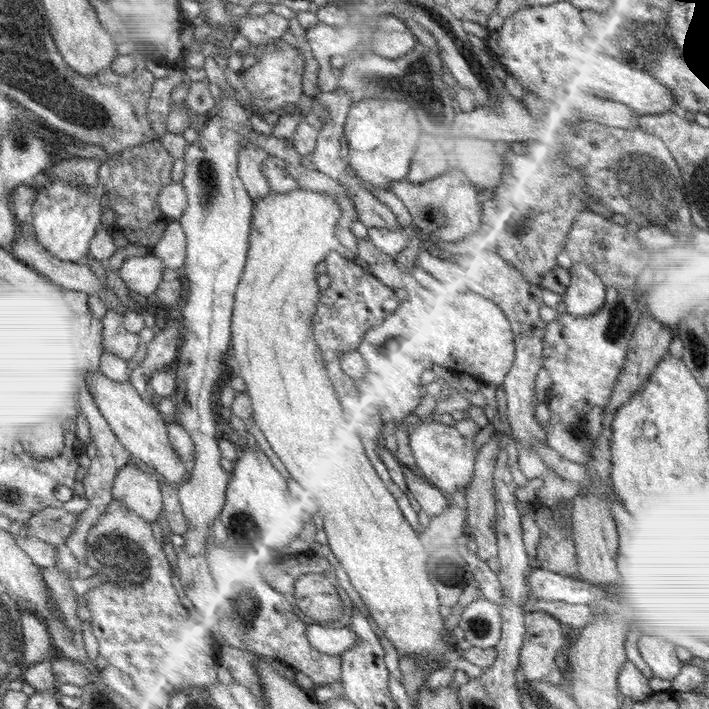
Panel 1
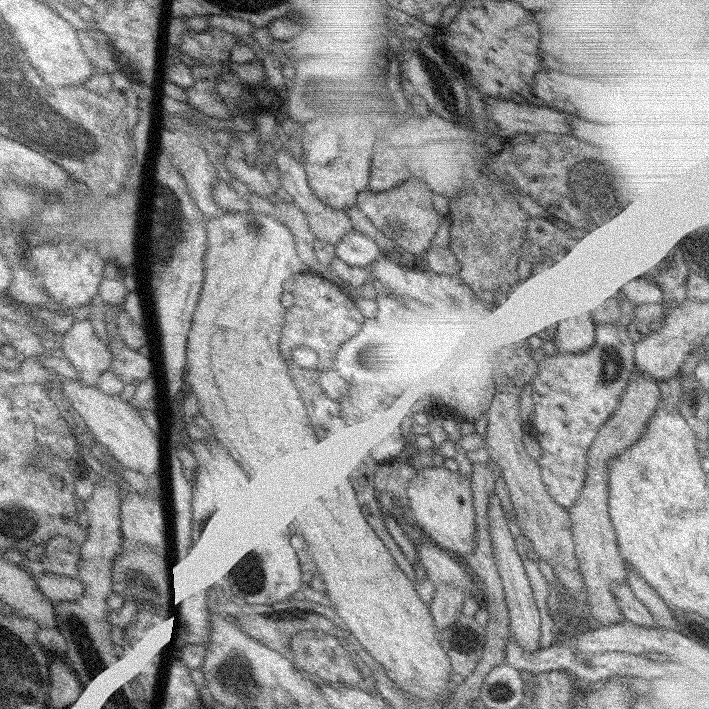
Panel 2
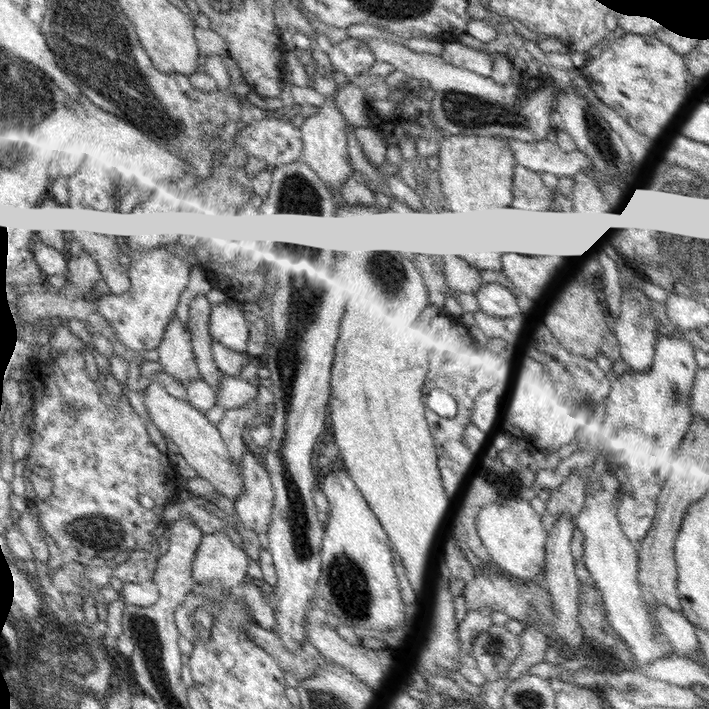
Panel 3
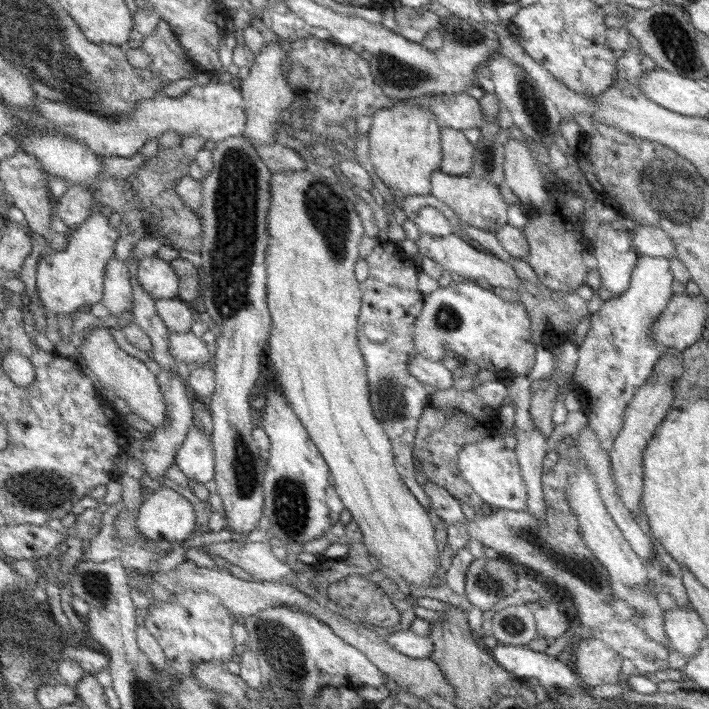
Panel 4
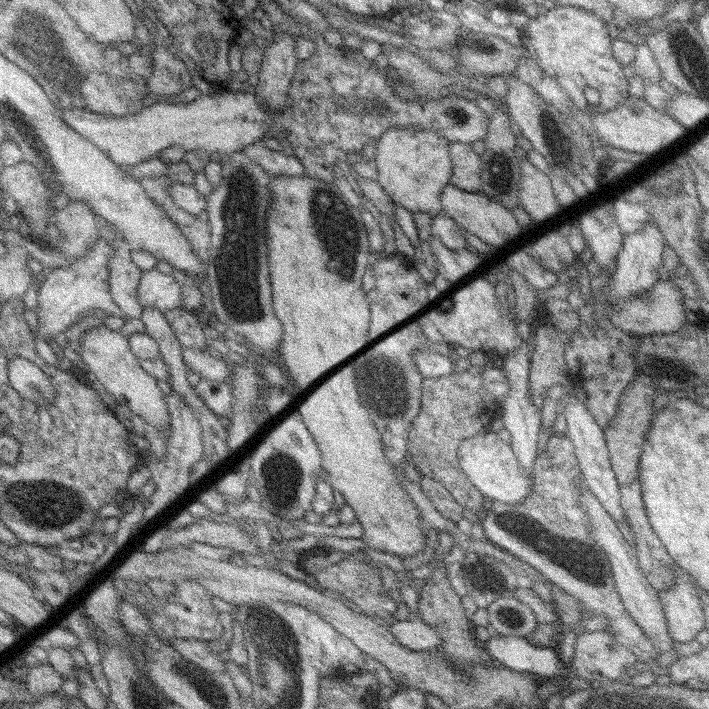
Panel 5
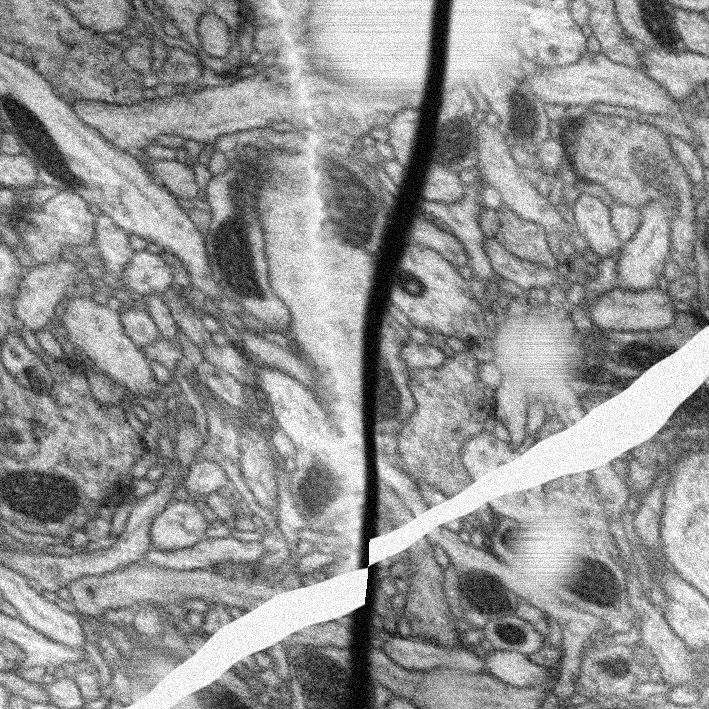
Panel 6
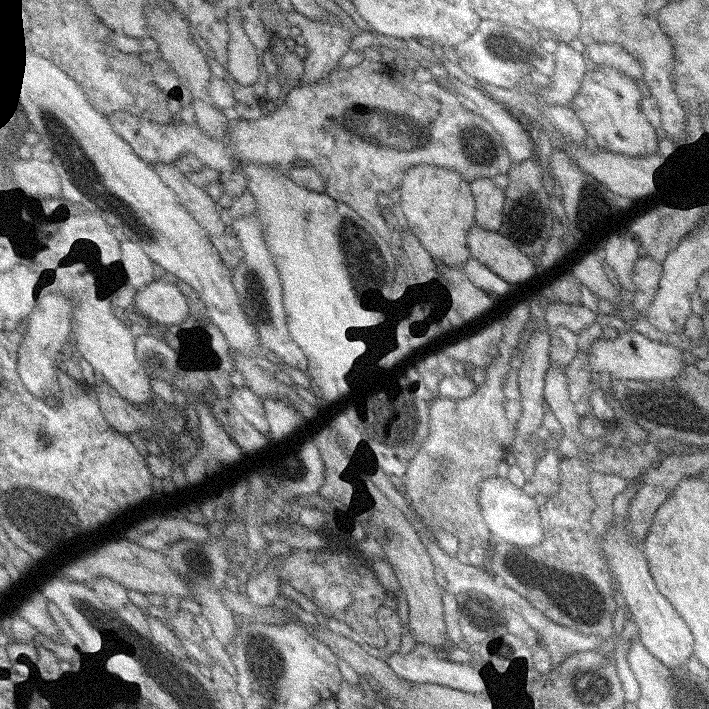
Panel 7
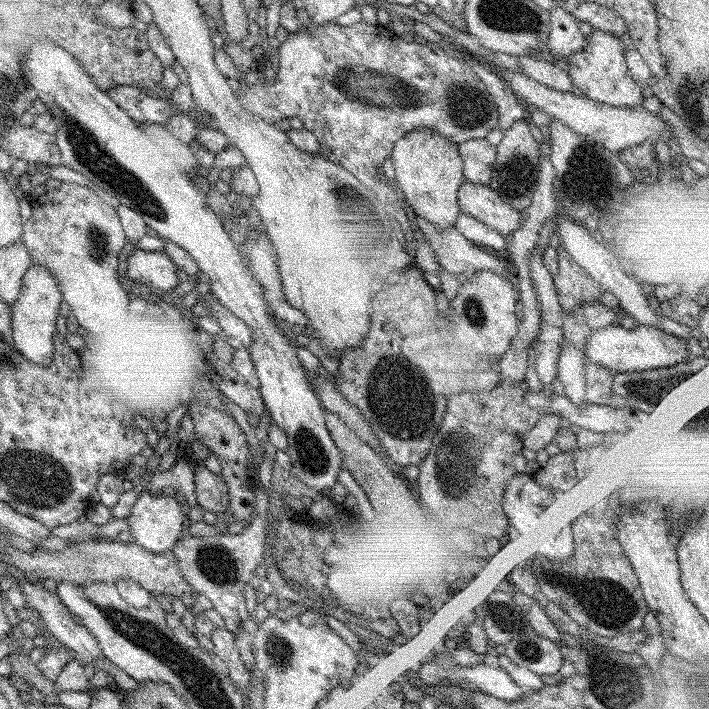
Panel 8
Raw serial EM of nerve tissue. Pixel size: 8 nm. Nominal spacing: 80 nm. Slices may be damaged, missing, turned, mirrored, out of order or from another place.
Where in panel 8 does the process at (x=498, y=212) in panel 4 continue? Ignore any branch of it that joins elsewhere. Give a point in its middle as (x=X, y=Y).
(x=480, y=202)

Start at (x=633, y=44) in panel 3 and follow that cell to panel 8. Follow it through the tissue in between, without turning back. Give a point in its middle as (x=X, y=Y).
(x=599, y=72)

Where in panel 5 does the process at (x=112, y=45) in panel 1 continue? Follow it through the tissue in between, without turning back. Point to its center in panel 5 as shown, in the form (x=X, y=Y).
(x=103, y=11)

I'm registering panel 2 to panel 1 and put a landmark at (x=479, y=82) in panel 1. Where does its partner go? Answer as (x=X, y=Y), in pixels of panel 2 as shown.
(x=432, y=83)

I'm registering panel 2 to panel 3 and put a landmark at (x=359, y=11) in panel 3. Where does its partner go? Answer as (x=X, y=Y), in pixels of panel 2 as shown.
(x=210, y=0)

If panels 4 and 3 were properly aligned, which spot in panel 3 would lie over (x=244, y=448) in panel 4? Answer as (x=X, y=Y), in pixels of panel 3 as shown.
(x=302, y=508)

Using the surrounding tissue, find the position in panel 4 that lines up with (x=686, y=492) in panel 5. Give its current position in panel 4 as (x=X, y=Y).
(x=693, y=501)

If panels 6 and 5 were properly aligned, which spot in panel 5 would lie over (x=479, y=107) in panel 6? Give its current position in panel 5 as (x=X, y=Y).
(x=520, y=142)

